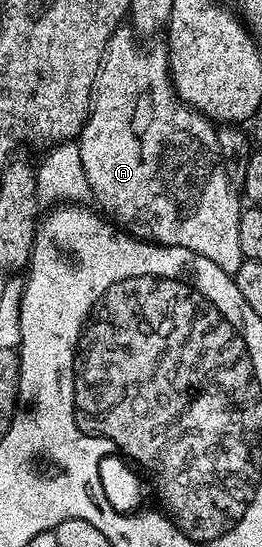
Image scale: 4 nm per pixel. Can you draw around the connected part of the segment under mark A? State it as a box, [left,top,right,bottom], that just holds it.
[76,25,246,276]

